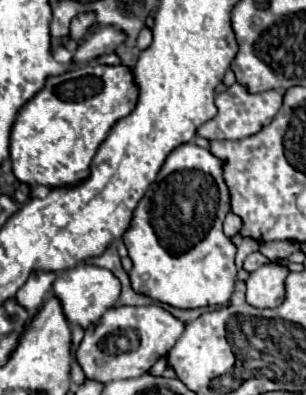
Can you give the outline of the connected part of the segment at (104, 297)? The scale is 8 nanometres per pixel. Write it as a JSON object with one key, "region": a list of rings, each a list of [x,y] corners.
{"region":[[[93,265],[73,267],[63,277],[55,279],[53,291],[51,291],[51,295],[61,301],[61,307],[63,307],[67,321],[81,325],[83,329],[87,329],[91,323],[97,323],[101,319],[101,315],[109,307],[115,305],[115,301],[119,299],[119,293],[121,293],[119,279],[111,271],[101,269],[101,267],[93,267]]]}

